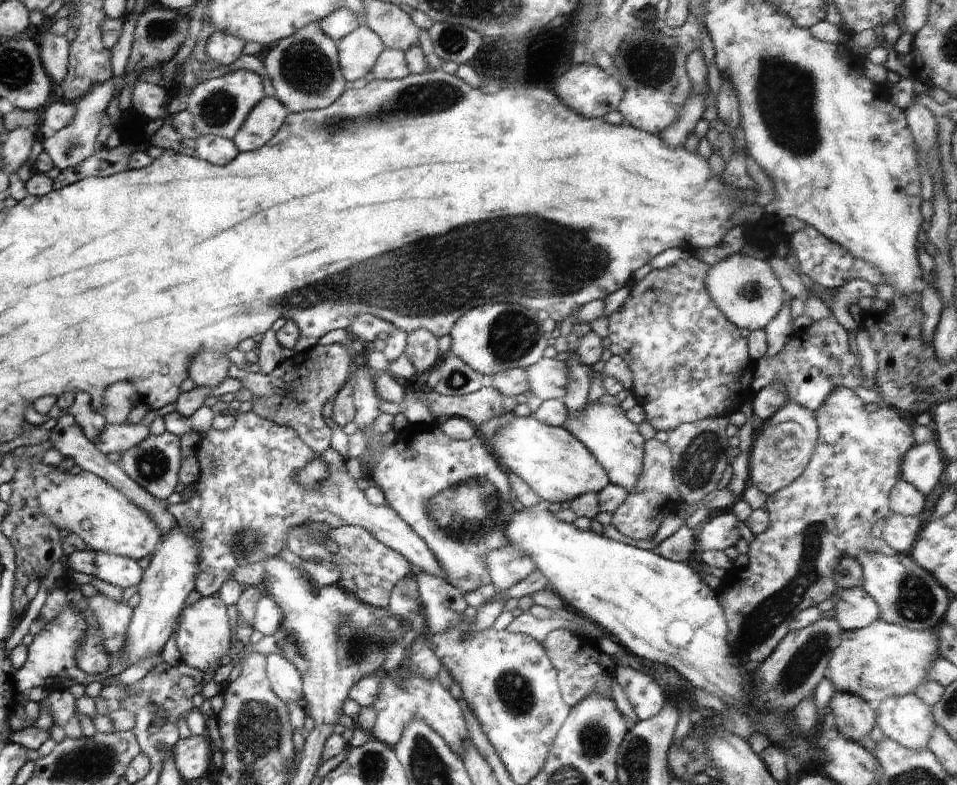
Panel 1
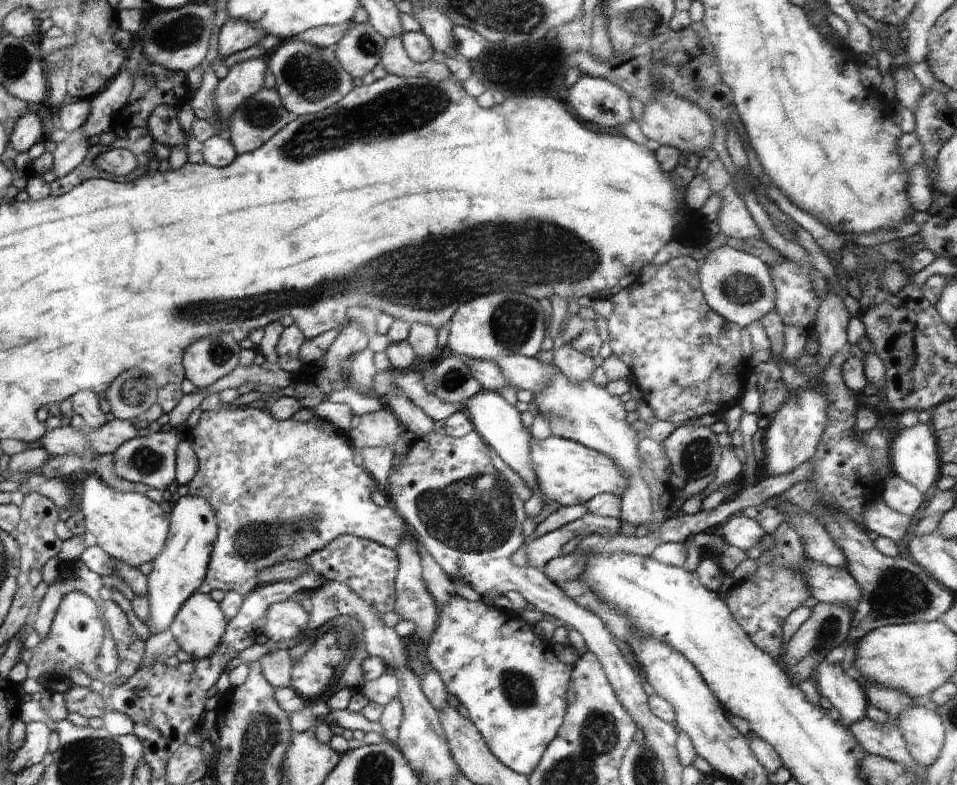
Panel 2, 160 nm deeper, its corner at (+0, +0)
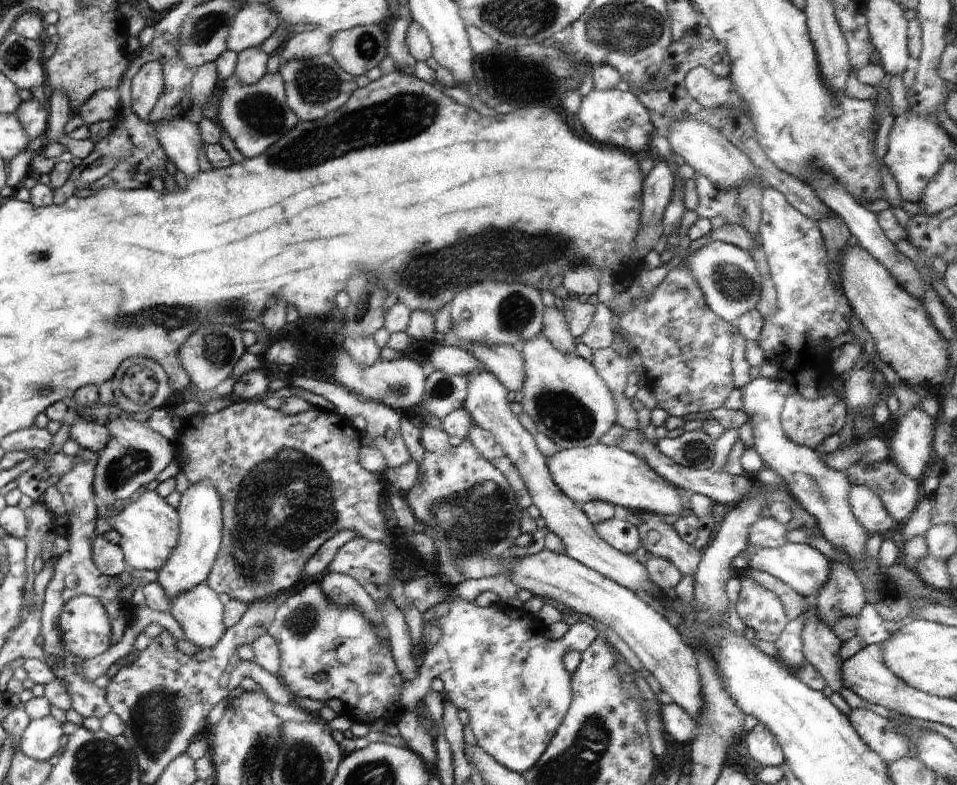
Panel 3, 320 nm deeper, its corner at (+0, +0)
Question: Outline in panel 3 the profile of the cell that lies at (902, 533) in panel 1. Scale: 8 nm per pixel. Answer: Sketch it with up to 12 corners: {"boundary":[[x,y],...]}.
{"boundary":[[863,485],[851,486],[852,515],[869,536],[901,527],[881,499]]}

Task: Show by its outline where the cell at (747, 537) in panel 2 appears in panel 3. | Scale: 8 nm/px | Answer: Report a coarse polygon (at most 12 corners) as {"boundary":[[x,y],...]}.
{"boundary":[[760,518],[749,545],[781,548],[789,543],[788,523]]}

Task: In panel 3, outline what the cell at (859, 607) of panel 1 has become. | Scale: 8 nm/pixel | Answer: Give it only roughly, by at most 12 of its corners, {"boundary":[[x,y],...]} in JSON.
{"boundary":[[806,544],[749,545],[748,568],[817,596],[832,562]]}

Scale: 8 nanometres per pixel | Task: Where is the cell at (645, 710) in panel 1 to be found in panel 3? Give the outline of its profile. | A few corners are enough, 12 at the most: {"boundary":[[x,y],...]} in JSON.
{"boundary":[[675,703],[661,705],[664,733],[688,745],[697,726]]}

